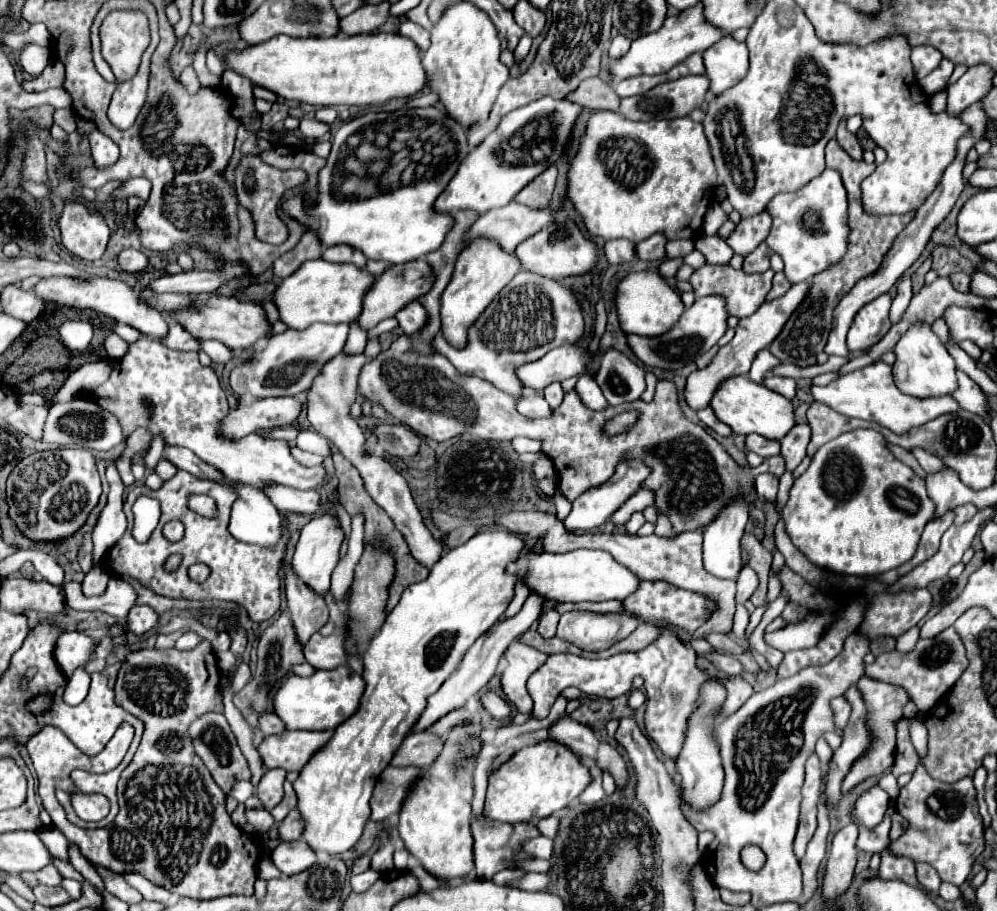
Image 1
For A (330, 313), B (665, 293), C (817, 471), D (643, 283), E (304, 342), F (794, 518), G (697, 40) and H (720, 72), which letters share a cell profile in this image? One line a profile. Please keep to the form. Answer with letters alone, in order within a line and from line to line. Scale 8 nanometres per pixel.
A
B D
C F
E
G
H

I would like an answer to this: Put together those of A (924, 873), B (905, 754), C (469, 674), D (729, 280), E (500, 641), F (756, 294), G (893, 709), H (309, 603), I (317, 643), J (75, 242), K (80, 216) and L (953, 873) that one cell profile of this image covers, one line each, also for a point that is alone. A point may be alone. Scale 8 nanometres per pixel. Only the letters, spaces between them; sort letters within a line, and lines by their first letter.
A
B
C E
D F
G
H
I
J K
L

